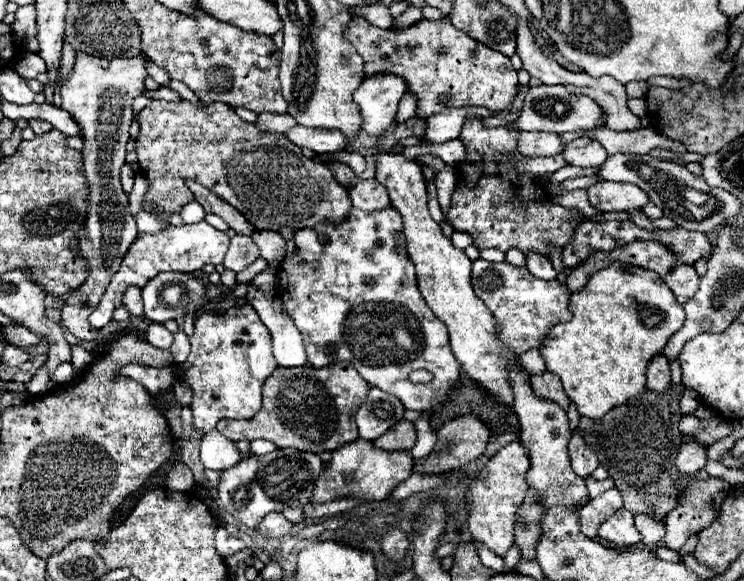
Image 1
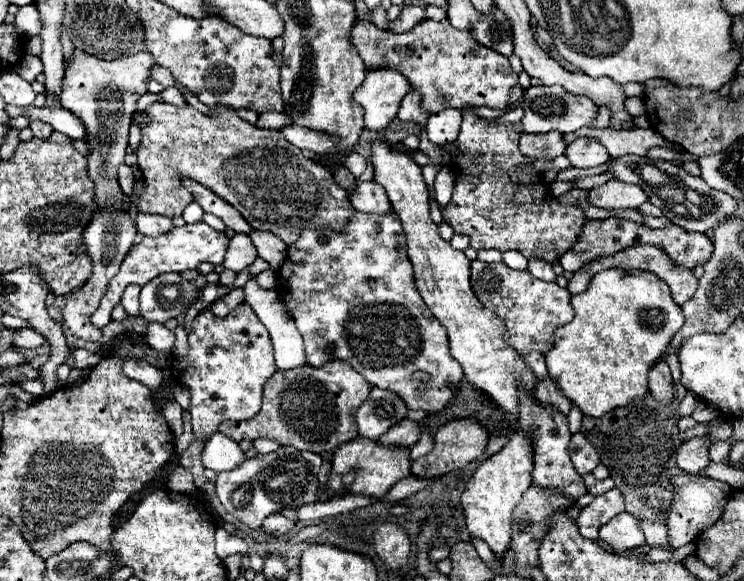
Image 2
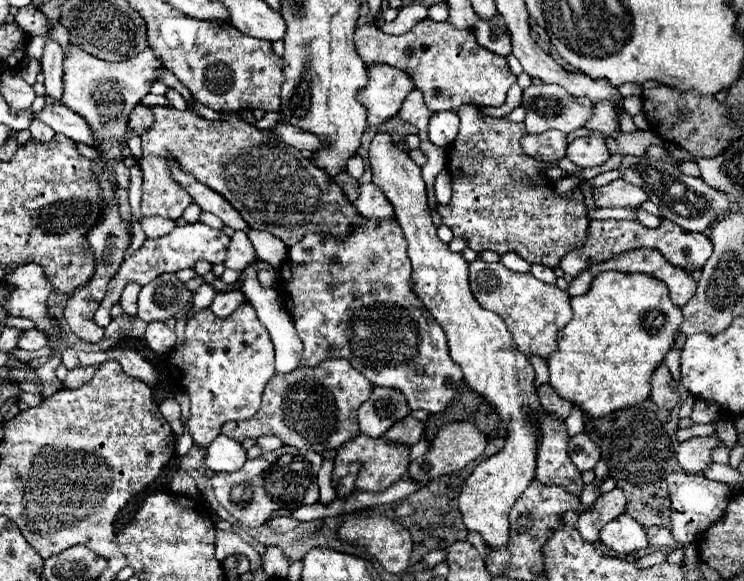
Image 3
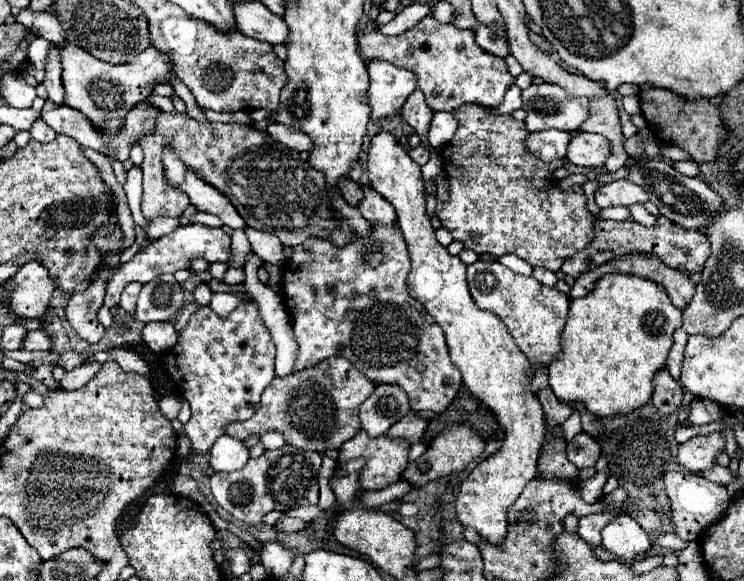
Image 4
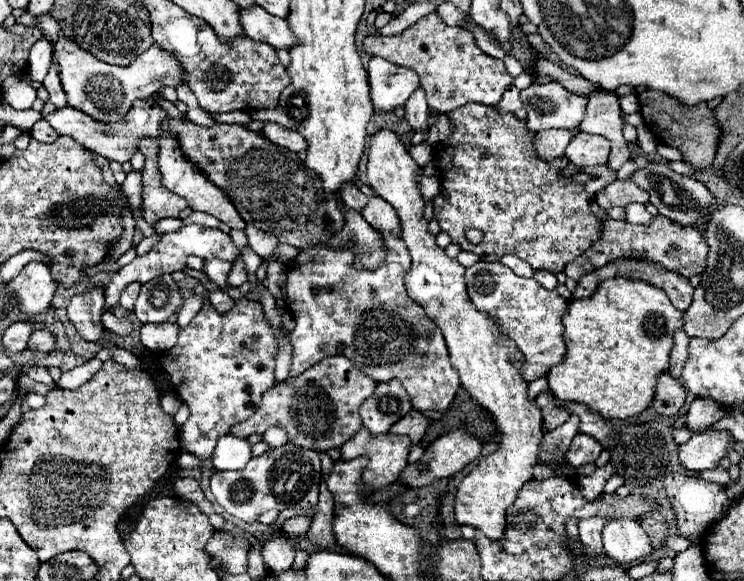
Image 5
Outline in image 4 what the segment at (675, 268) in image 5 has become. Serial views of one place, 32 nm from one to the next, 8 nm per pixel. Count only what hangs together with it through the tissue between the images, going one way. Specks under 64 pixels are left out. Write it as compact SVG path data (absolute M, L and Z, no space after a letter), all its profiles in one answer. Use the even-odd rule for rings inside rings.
M658 216L656 226L652 226L652 228L646 228L646 226L642 226L638 222L630 222L630 220L624 220L624 222L596 220L594 222L594 236L588 242L588 248L582 248L580 252L576 252L576 256L570 256L570 260L564 260L562 272L576 278L582 272L586 272L588 268L600 266L608 260L614 260L618 256L632 254L632 252L644 252L644 254L652 252L660 260L664 260L668 266L672 266L676 270L682 270L686 274L692 274L692 272L700 272L704 268L704 262L710 256L710 244L708 244L708 238L702 232L686 230L686 228L670 222L664 216Z

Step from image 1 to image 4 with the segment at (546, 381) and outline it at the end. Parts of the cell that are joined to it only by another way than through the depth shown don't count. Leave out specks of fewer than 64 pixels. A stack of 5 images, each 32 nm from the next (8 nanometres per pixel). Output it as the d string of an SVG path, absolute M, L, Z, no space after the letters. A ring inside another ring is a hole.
M550 386L538 390L538 400L540 400L542 408L544 408L544 416L546 416L546 422L548 422L550 426L554 426L554 424L562 424L562 422L572 414L570 404L558 400Z

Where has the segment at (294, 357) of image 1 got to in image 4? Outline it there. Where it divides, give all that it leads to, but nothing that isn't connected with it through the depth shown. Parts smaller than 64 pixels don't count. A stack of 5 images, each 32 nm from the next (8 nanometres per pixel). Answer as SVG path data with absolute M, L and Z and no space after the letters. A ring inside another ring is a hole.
M252 254L244 266L244 290L248 298L258 306L260 318L270 330L270 336L276 344L276 376L286 376L294 370L296 360L296 336L292 332L288 310L284 308L284 298L278 296L272 288L264 286L256 272L262 266L262 260Z

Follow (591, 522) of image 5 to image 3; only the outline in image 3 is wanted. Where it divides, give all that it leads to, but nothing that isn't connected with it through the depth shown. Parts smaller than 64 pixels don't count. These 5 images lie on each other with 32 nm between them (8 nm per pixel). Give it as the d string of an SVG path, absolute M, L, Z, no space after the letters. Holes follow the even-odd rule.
M584 510L584 512L580 514L580 518L578 518L578 532L582 534L584 540L588 540L588 542L598 542L598 540L600 540L600 536L598 536L600 528L602 528L602 526L588 526L588 510Z

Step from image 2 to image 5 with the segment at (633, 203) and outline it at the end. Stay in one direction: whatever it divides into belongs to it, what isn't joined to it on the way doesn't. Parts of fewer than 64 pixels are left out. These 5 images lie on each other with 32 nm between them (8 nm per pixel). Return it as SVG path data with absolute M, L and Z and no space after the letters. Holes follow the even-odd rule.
M614 180L606 188L602 188L594 198L602 210L608 210L614 206L628 206L632 202L646 204L648 192L638 188L632 180Z

